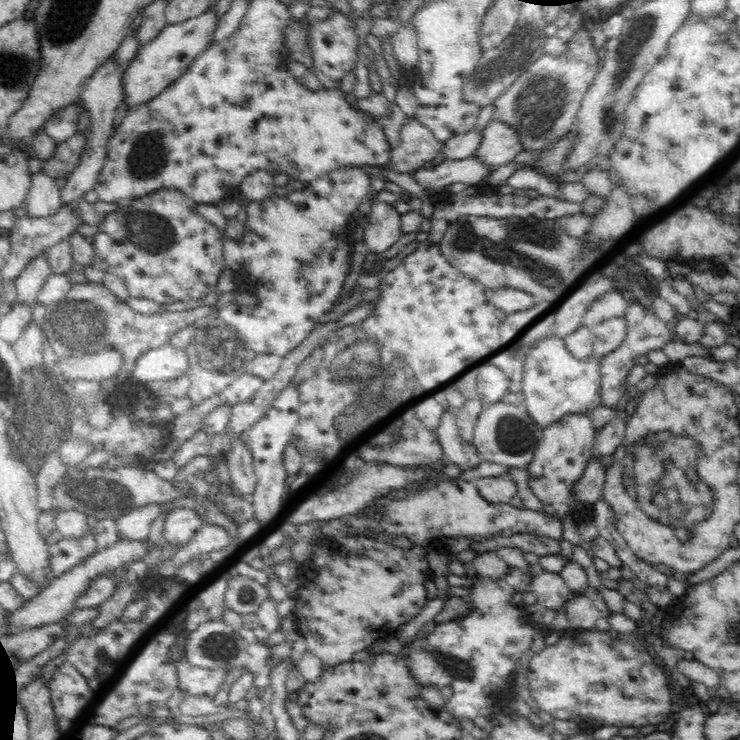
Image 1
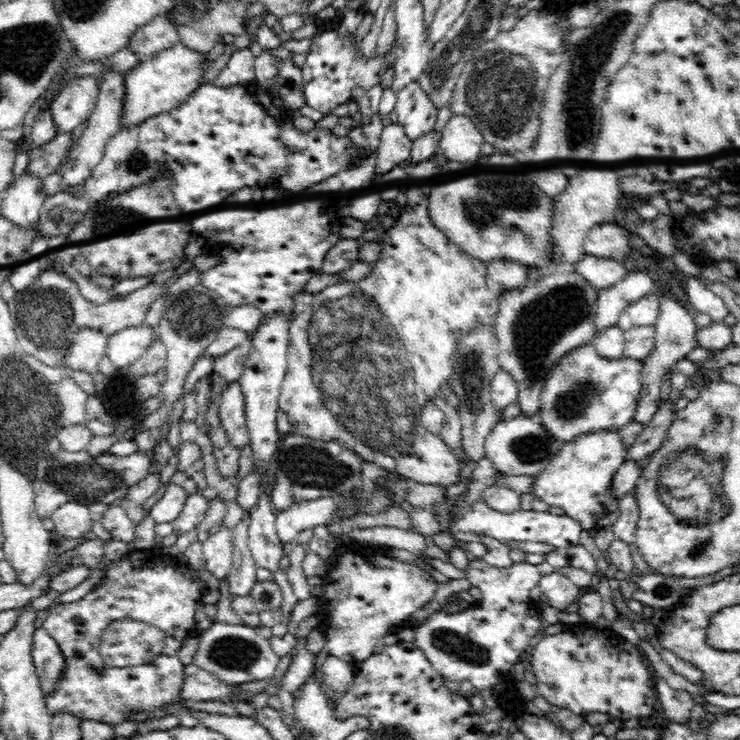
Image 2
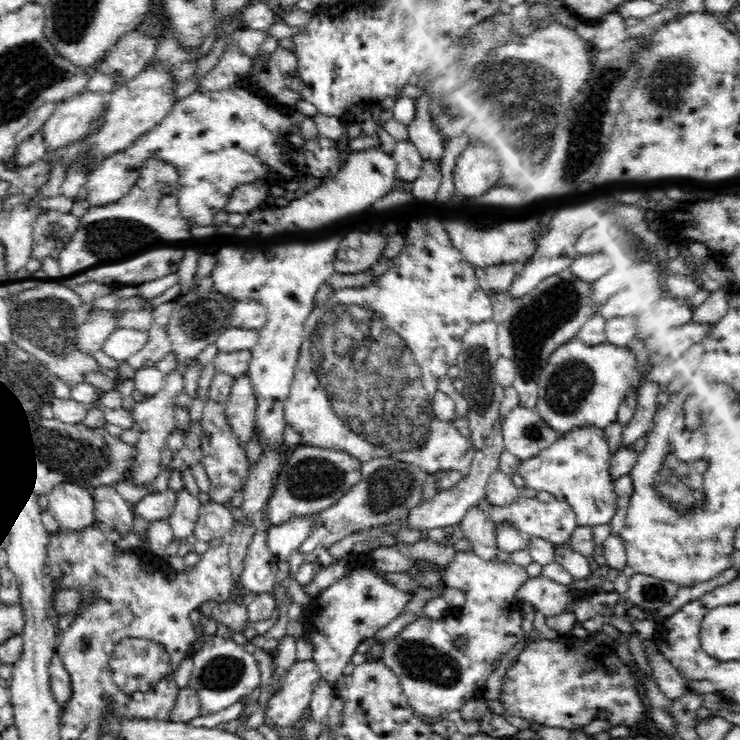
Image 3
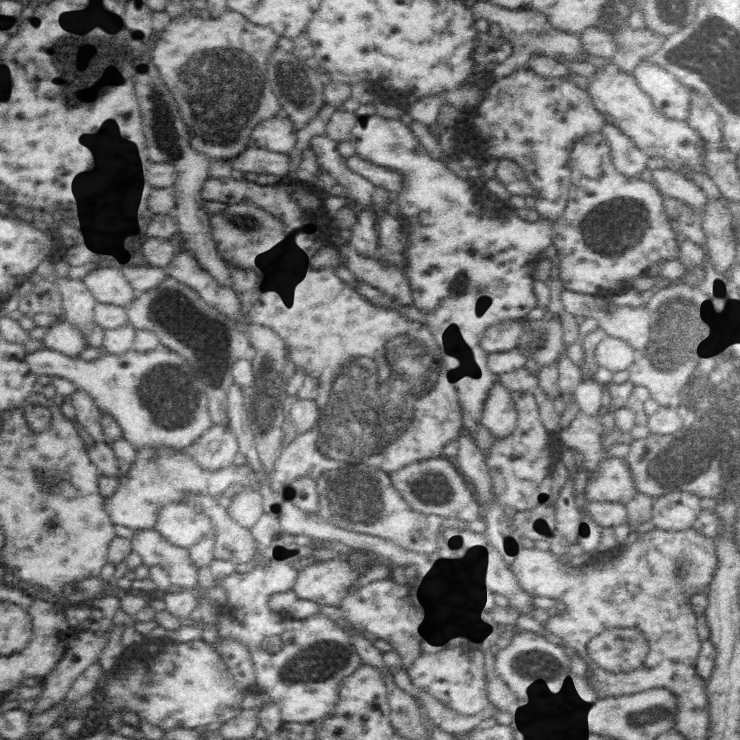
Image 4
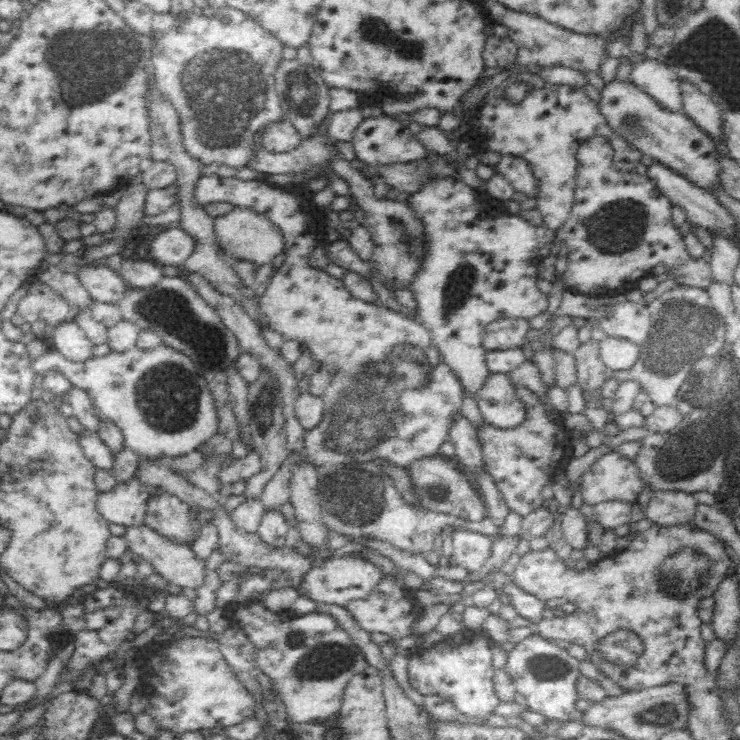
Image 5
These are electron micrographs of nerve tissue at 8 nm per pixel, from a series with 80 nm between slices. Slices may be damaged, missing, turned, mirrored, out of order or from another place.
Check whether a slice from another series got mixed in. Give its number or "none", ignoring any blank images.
none

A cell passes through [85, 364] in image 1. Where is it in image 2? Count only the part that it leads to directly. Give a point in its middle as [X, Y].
[89, 348]

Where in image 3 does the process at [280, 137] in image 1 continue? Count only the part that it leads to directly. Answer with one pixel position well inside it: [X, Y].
[231, 138]

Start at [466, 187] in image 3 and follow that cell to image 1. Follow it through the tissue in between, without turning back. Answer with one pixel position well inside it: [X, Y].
[499, 148]

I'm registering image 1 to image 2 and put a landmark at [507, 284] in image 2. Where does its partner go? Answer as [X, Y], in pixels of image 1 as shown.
[506, 305]

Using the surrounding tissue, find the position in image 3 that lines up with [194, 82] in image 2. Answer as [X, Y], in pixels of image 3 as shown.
[188, 83]

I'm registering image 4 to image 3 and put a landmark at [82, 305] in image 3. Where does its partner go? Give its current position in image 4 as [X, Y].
[645, 308]

